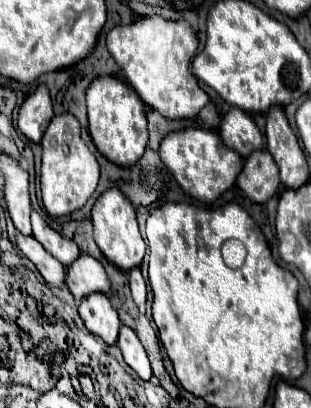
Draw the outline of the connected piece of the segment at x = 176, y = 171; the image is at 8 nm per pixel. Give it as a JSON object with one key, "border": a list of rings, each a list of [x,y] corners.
{"border":[[[185,129],[167,135],[167,139],[163,139],[161,143],[161,155],[165,167],[175,175],[181,189],[197,201],[205,203],[215,201],[221,193],[231,189],[239,171],[243,169],[241,155],[225,147],[217,133],[205,129]]]}

